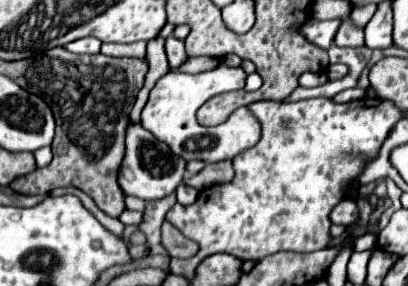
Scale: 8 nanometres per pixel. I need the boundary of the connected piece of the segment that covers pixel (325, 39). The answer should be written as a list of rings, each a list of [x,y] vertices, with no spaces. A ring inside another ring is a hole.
[[[309,17],[303,25],[301,25],[301,35],[305,35],[305,39],[309,39],[311,43],[319,45],[321,49],[327,49],[333,39],[335,39],[335,33],[339,29],[339,23],[341,21],[319,21],[319,19],[313,19]]]

